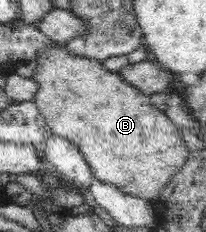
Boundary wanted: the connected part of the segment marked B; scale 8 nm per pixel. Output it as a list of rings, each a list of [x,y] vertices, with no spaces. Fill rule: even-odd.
[[[64,44],[42,50],[36,59],[38,66],[34,79],[38,84],[38,91],[33,102],[52,133],[77,146],[79,153],[88,163],[92,177],[117,188],[123,194],[153,203],[161,191],[175,180],[190,154],[178,126],[153,106],[149,97],[137,87],[126,83],[117,73],[109,72],[99,61],[67,53]]]

